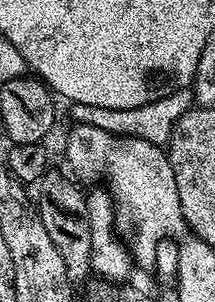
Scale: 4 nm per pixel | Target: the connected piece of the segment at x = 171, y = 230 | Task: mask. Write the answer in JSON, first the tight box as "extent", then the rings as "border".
{"extent":[63,123,186,269],"border":[[[73,123],[68,128],[63,155],[68,156],[68,164],[73,168],[71,171],[81,181],[102,182],[111,194],[119,223],[128,224],[128,232],[132,235],[130,255],[139,267],[141,264],[151,269],[156,263],[157,248],[167,241],[164,239],[186,232],[178,198],[178,182],[174,182],[174,170],[167,151],[161,145],[151,144],[137,136],[119,136],[98,126]]]}

